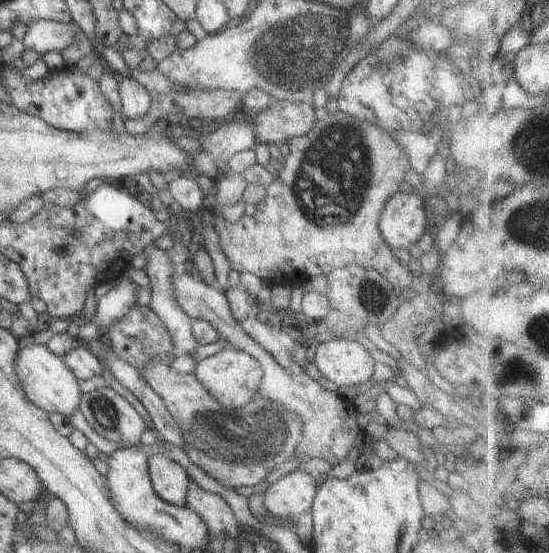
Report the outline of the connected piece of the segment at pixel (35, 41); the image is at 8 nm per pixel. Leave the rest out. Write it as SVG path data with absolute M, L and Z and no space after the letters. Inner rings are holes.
M36 20L26 24L26 32L22 37L23 46L37 54L47 51L58 53L74 41L79 29L78 24L73 21L60 23L52 20Z

